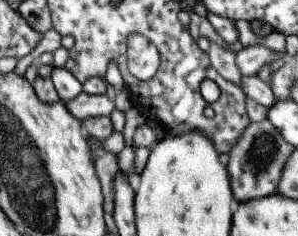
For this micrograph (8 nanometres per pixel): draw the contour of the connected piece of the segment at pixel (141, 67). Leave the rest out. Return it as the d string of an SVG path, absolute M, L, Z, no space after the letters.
M139 33L126 36L127 68L132 77L140 81L150 79L159 67L159 54L154 45Z

